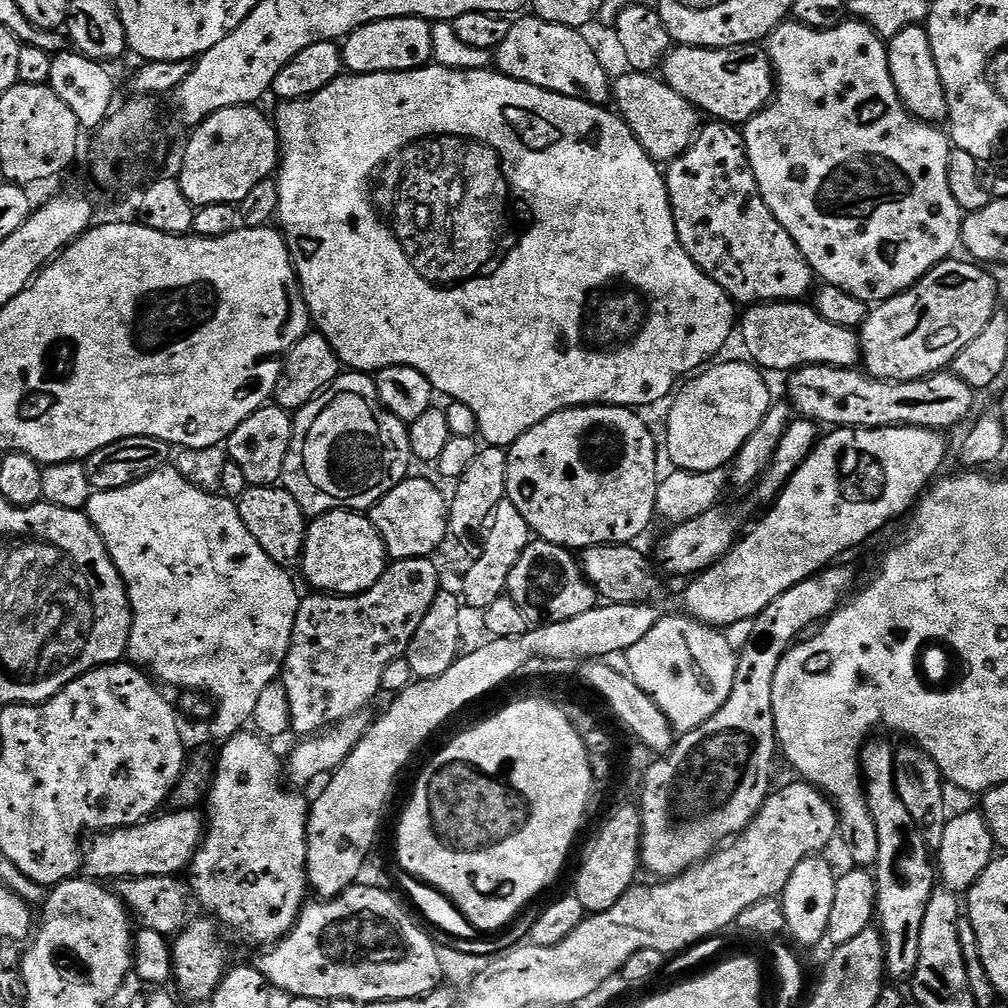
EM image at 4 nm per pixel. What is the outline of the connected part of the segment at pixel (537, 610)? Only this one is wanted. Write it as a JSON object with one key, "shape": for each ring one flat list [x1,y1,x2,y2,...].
{"shape":[[536,538,528,544,513,568,508,570,507,595,527,614,529,621,545,624,572,619,598,604,596,590,589,582,579,559,557,544]]}

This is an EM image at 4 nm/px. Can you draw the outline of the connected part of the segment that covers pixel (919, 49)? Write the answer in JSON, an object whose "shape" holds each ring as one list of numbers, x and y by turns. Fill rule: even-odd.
{"shape":[[912,25,887,41,887,46,890,74,894,78,900,101,916,119,926,124,943,125,948,119,948,99,942,78,938,78,938,66,934,62,927,27]]}

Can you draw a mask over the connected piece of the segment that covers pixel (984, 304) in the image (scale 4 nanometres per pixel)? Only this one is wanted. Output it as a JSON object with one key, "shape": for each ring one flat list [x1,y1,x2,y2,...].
{"shape":[[949,258,934,265,914,287,899,292,894,298,875,305,869,311,867,319,858,329,862,368,867,375,875,380,921,380,936,372,943,372,957,354,966,350,966,346,970,346,970,342,974,342,974,338,986,330,998,312,994,278,991,271,985,270,979,263,956,259]]}

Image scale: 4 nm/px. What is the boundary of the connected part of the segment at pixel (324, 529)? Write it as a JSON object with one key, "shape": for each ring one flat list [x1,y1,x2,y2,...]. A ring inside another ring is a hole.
{"shape":[[351,510,327,512,325,516,315,517,308,525,302,569,312,587,309,589,317,593,356,596,370,590,370,586,382,578,389,563,388,551,367,515]]}

